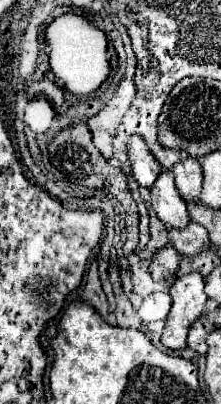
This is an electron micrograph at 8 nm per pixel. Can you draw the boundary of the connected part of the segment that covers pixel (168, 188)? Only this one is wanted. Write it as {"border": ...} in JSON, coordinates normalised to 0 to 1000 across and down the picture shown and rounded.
{"border":[[[733,418],[679,463],[679,507],[751,562],[824,567],[860,547],[842,498],[814,488],[787,458],[787,428],[769,418]]]}

